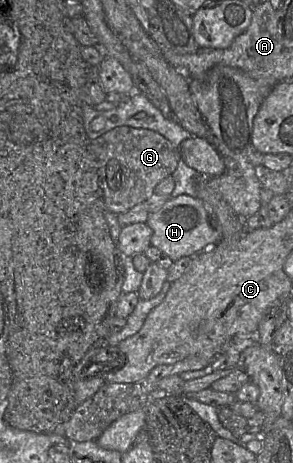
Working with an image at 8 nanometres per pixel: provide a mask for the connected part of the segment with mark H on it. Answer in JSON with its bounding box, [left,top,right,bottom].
[146,194,220,261]

